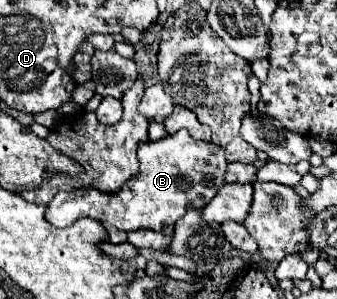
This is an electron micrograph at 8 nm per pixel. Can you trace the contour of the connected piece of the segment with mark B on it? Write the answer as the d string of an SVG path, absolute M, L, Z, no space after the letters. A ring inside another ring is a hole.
M181 129L161 141L147 141L139 147L139 175L131 177L115 194L106 194L93 187L57 193L47 205L45 219L53 227L69 227L81 217L109 223L121 231L151 229L163 235L173 235L173 223L191 207L201 209L223 183L225 151L213 143L197 141L189 131Z

